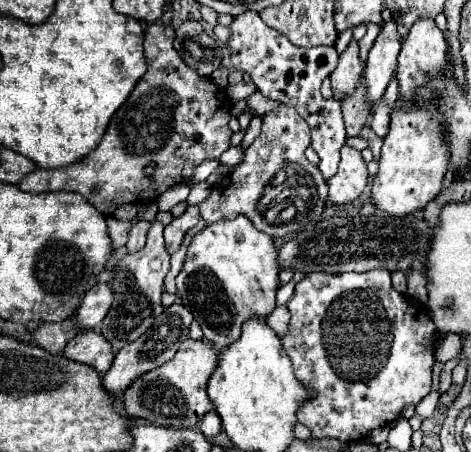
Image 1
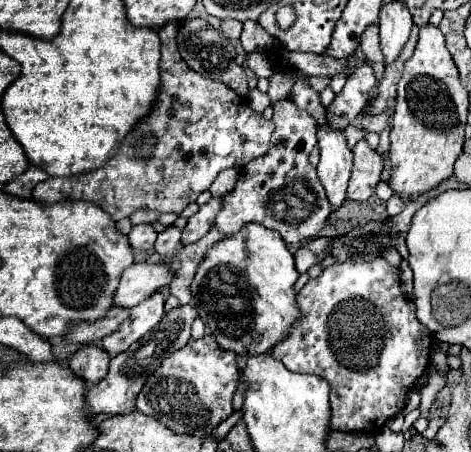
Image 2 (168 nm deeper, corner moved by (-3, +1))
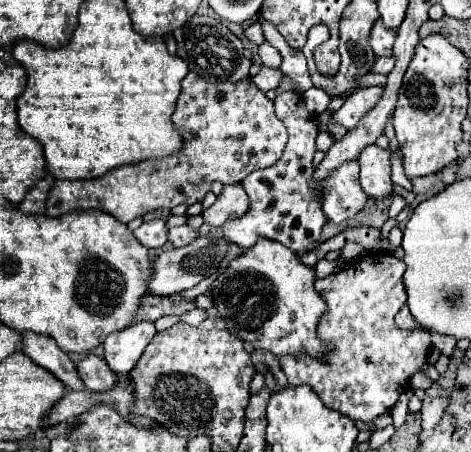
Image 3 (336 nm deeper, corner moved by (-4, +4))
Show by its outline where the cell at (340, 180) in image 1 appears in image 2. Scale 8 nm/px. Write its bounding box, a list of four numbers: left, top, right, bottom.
[347,139,383,201]

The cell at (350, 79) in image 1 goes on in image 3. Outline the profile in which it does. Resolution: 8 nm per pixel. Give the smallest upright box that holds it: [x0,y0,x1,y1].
[318,86,382,130]

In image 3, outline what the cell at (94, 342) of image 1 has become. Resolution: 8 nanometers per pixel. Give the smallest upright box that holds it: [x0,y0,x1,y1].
[76,354,118,392]

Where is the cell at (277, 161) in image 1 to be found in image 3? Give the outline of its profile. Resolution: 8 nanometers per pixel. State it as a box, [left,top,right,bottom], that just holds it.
[222,92,328,254]

